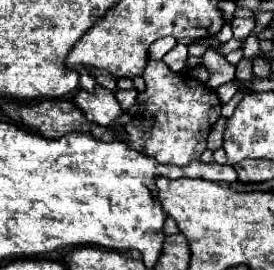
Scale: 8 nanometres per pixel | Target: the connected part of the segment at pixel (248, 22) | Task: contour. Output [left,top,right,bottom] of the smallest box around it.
[232,18,256,38]

